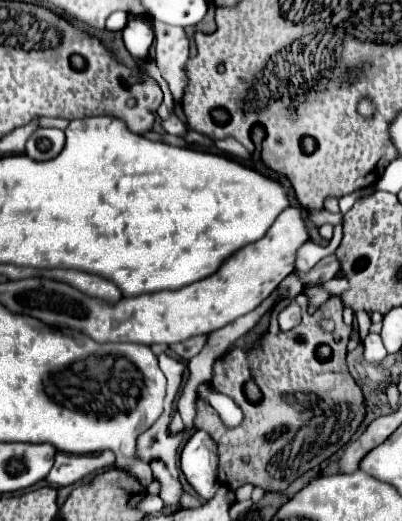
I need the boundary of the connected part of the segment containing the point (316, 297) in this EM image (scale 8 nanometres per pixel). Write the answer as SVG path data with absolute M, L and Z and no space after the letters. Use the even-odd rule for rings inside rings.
M305 284L303 293L309 299L309 307L307 307L309 313L315 313L327 299L331 299L331 293L327 292L320 284Z

